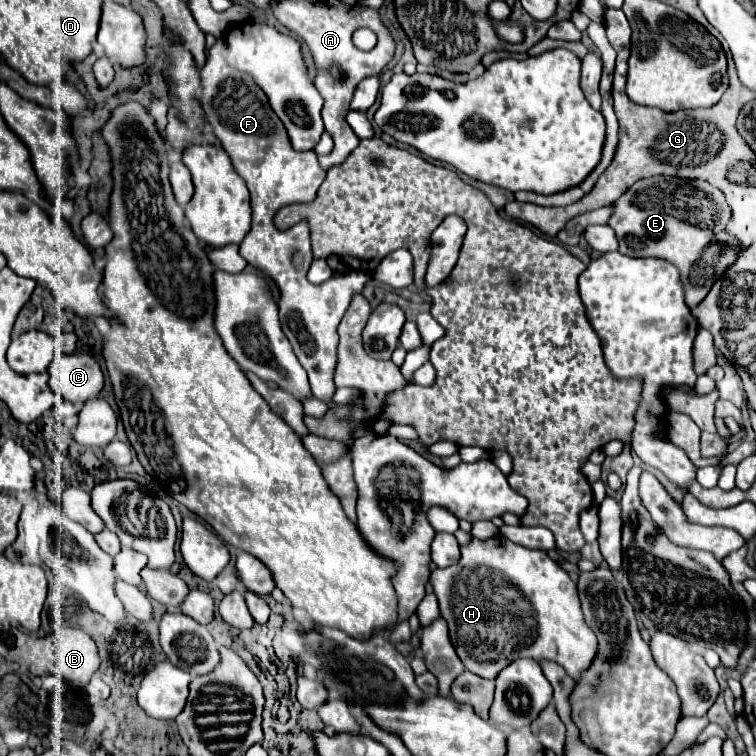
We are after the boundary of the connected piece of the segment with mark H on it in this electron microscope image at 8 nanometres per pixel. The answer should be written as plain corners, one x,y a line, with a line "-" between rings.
500,534
484,542
472,538
460,552
458,564
432,570
430,584
466,670
494,680
512,660
526,656
556,662
578,680
596,654
596,636
584,622
576,584
568,572
546,552
512,544

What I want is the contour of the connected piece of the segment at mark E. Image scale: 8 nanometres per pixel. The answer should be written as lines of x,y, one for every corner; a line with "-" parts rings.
654,176
654,178
644,178
636,182
636,186
630,186
612,204
612,216
608,220
608,226
616,232
616,238
620,242
618,252
628,256
640,256
640,258
642,256
664,258
670,264
674,264
680,272
686,304
690,310
694,310
704,300
712,284
724,274
724,270
736,258
738,240
726,234
726,222
728,222
728,214
706,214
696,210
696,186
688,186
688,180

